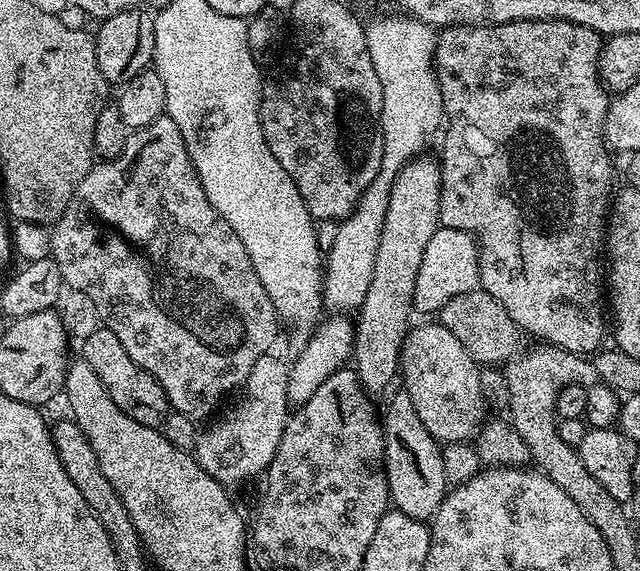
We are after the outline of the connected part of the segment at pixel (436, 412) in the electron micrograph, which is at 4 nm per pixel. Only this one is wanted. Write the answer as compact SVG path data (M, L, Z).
M438 322L423 324L420 328L412 327L403 342L399 363L401 380L407 383L405 391L409 398L413 398L413 406L417 406L417 414L421 414L421 422L425 422L425 430L429 430L429 434L433 434L433 438L443 446L474 441L485 420L485 415L483 416L485 401L479 377L481 368L469 354L469 350L465 350L465 346L457 342L457 337L449 334L445 325Z

